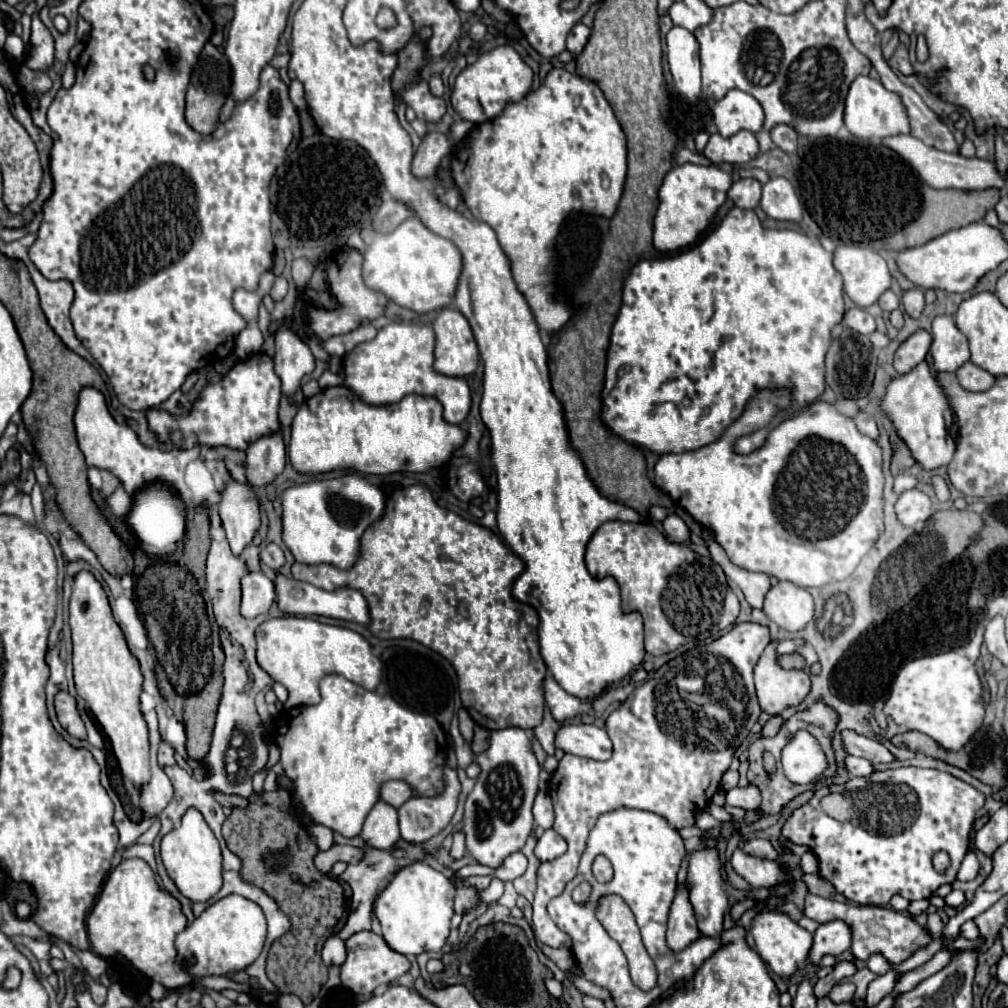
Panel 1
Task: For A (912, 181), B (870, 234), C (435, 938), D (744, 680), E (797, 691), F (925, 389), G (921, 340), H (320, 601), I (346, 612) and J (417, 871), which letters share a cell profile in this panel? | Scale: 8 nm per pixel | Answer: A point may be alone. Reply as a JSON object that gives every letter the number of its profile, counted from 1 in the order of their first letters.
{"A":1,"B":1,"C":2,"D":3,"E":4,"F":5,"G":6,"H":7,"I":7,"J":2}

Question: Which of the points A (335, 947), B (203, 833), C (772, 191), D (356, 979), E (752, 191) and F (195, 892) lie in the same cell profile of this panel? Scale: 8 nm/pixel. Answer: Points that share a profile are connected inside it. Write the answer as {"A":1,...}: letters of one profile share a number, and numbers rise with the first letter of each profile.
{"A":1,"B":2,"C":3,"D":4,"E":5,"F":2}

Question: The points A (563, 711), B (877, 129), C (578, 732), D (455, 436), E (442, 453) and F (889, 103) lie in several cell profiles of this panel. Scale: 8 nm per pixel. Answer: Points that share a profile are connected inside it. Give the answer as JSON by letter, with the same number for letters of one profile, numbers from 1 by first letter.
{"A":1,"B":2,"C":3,"D":4,"E":4,"F":2}

